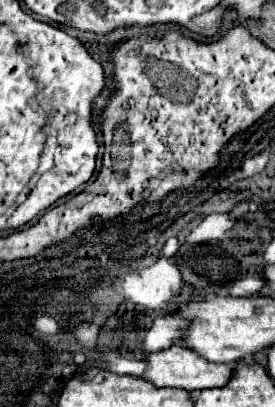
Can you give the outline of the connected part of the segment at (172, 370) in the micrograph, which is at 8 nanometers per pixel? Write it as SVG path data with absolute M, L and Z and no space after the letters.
M177 345L149 353L145 357L145 365L147 365L147 371L141 375L141 379L153 383L155 387L181 387L181 389L223 387L223 383L227 383L227 379L231 379L231 371L233 371L231 365L209 363L209 361L201 359L199 355L195 355L193 351L177 347Z

